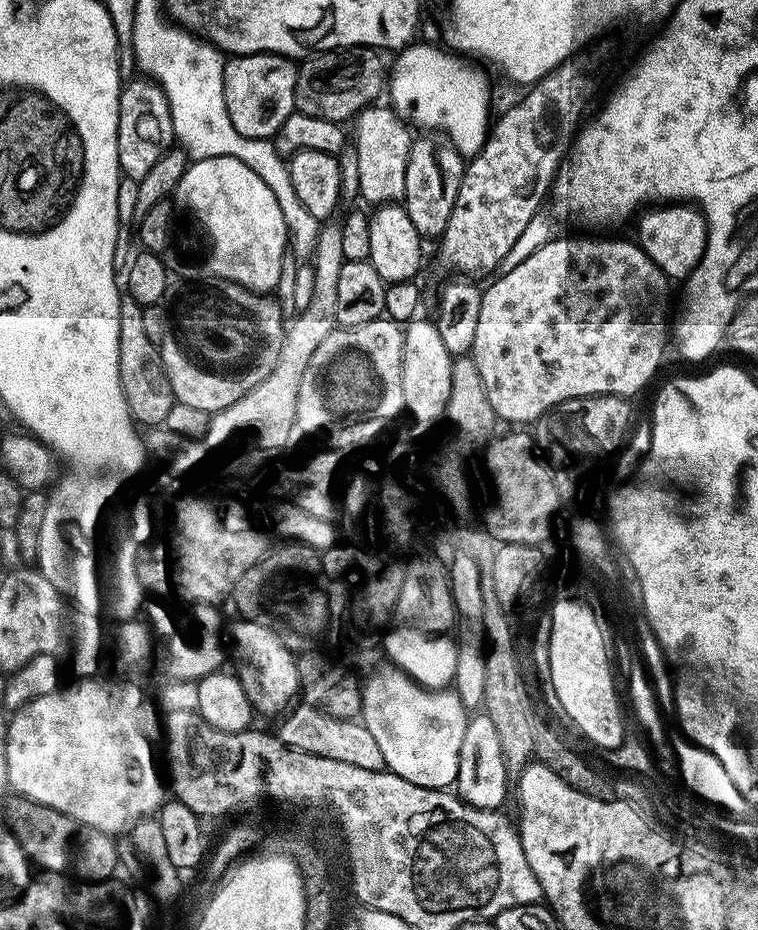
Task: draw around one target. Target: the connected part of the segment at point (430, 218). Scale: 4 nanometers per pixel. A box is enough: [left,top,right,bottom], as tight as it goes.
[402,139,465,238]

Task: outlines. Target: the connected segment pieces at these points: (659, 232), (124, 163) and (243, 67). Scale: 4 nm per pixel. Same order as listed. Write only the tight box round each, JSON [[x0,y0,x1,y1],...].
[[638,202,708,281],[118,78,173,181],[224,52,297,140]]

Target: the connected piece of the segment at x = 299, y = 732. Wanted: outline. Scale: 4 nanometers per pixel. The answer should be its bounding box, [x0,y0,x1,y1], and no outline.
[278,703,384,771]

